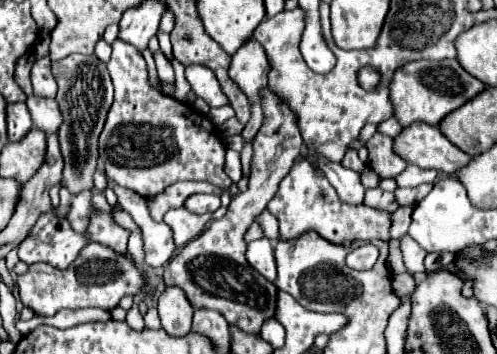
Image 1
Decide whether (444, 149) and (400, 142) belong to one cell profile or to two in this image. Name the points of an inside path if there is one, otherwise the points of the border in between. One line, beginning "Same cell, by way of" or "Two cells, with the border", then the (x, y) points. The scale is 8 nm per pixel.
Same cell, by way of (433, 144), (402, 145)

